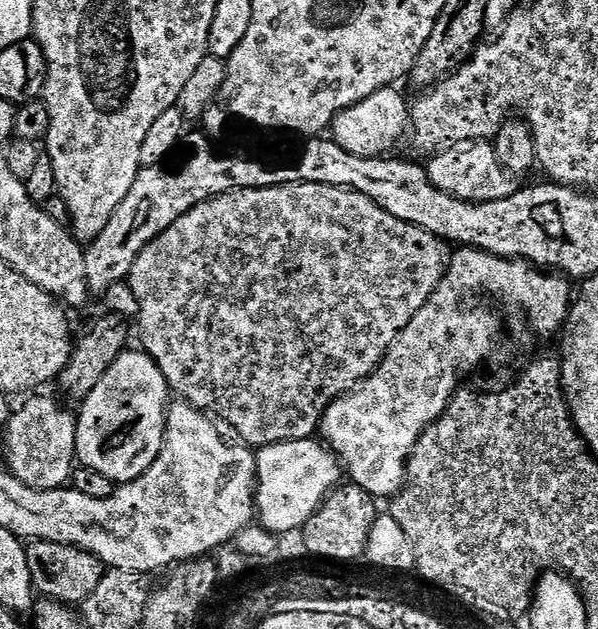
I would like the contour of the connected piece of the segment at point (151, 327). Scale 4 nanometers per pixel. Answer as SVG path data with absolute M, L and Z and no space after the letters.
M294 182L252 190L230 190L227 194L217 194L189 208L185 216L165 228L161 236L157 236L136 256L129 281L133 296L137 296L139 301L138 329L147 326L147 338L151 338L151 342L175 342L175 346L179 346L179 350L163 350L163 354L151 356L152 360L159 358L157 362L163 362L159 369L161 373L167 370L167 374L175 374L175 378L179 378L179 374L187 374L183 366L191 366L191 346L195 346L195 334L199 334L199 354L203 354L203 334L211 334L215 326L219 326L219 330L239 330L239 334L267 334L267 350L263 350L263 358L271 362L271 378L291 378L291 382L287 382L287 386L291 386L291 390L287 390L287 394L291 394L291 402L287 402L287 410L283 410L283 422L287 422L287 430L283 430L283 434L291 434L290 442L296 442L311 438L314 430L316 433L320 429L321 419L329 404L336 402L347 391L354 390L379 367L379 361L387 355L387 350L395 343L395 337L427 303L440 279L445 276L443 249L445 246L440 239L413 224L405 224L405 220L397 220L397 216L389 216L389 212L377 208L377 204L373 204L373 200L361 192L329 184Z

